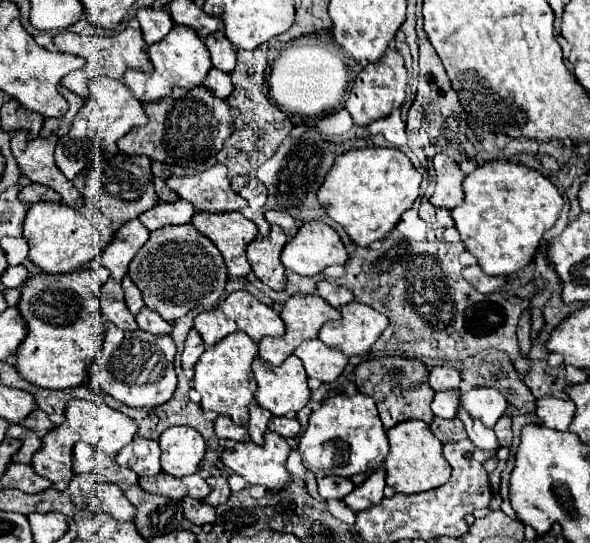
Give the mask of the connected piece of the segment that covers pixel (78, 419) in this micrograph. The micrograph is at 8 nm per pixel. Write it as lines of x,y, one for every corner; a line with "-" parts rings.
73,398
67,408
65,408
65,422
61,426
55,426
51,424
51,420
47,418
47,414
43,410
33,410
31,416
27,416
23,422
21,422
25,428
37,432
39,436
45,436
43,438
43,446
41,450
33,456
33,470
51,480
53,486
57,486
59,490
65,490
71,482
71,458
73,458
73,446
77,442
87,442
91,444
93,448
105,452
107,456
115,456
123,446
127,446
135,434
137,434
137,424
133,424
133,420
113,408
109,408
105,402
89,402
89,400
79,400
79,398

